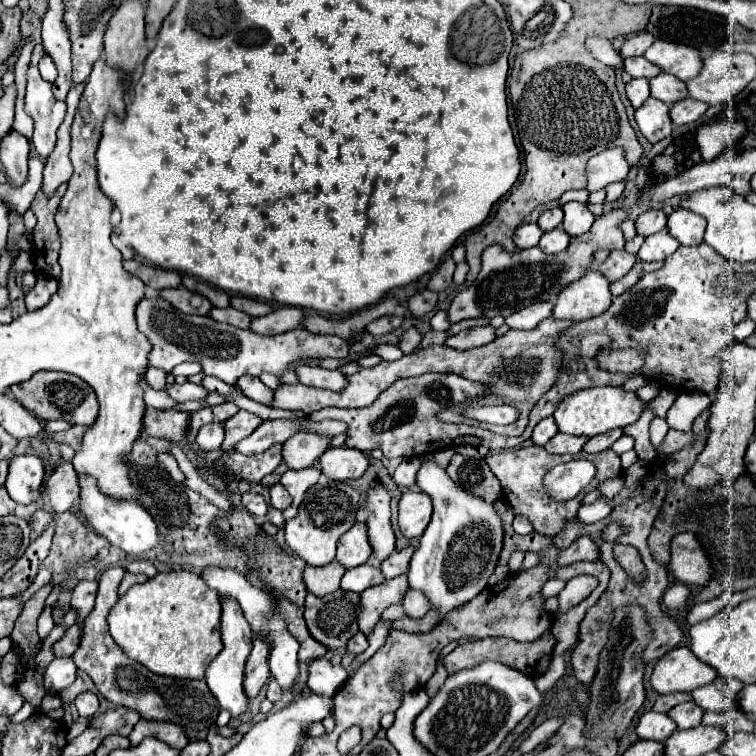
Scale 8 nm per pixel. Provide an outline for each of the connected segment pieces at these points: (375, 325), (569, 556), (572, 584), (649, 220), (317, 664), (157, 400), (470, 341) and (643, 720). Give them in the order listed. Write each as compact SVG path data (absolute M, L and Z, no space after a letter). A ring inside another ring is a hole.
M382 316L382 318L374 320L374 322L370 322L370 324L368 324L368 328L366 328L366 332L374 334L374 336L388 334L388 332L396 330L396 328L402 324L402 320L404 320L402 316Z
M582 536L568 548L560 550L558 564L566 566L570 562L596 562L598 558L600 558L600 546L590 536Z
M576 576L572 580L568 580L566 588L558 594L560 600L560 610L568 610L576 604L580 604L584 598L588 598L592 594L592 590L598 586L598 580L594 576Z
M656 208L646 210L636 218L636 234L644 236L644 238L660 232L664 226L666 226L666 214L662 210L656 210Z
M316 658L308 668L308 686L312 692L334 696L345 679L348 679L348 672L342 664L332 664L328 658Z
M147 388L143 396L146 406L153 407L155 409L176 409L177 404L162 390L154 390L153 388Z
M482 326L482 328L472 328L472 330L462 330L460 334L454 334L446 340L446 346L456 348L456 350L470 350L484 346L488 342L496 340L496 328L494 326Z
M646 712L640 716L640 722L636 726L636 734L644 740L658 740L664 742L672 732L676 730L676 724L670 720L668 714L656 714Z

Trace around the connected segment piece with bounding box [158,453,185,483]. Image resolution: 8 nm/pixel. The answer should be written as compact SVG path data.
M160 453L158 455L158 463L161 468L167 471L173 481L177 483L183 483L185 481L185 476L181 472L174 457L167 453Z

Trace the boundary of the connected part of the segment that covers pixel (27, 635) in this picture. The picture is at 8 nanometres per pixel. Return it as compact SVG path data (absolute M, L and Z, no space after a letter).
M44 584L26 604L22 614L16 620L14 632L12 632L12 642L20 644L20 650L24 654L38 654L40 650L40 636L36 632L36 620L44 608L44 602L48 598L48 594L52 592L52 584Z

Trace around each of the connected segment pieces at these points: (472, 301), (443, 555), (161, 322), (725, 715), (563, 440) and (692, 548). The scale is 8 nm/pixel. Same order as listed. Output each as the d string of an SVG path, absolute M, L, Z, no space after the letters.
M612 210L608 214L602 214L596 218L592 228L582 234L574 236L570 240L570 246L560 254L544 254L538 246L528 250L518 250L514 254L508 254L500 244L492 244L482 252L482 270L472 286L466 286L458 292L458 296L452 300L448 308L448 322L460 322L464 318L492 318L502 314L504 318L512 312L536 302L536 300L556 300L558 292L568 286L572 280L578 280L588 264L592 262L592 256L598 248L624 248L624 236L618 230L618 224L626 218L626 212Z
M422 460L416 484L432 498L434 514L410 560L408 582L410 588L430 596L432 606L444 616L486 588L502 552L504 526L494 504L452 482L436 460Z
M142 298L136 306L138 330L152 342L148 368L172 372L180 362L200 362L204 376L216 376L226 384L236 384L240 376L258 376L260 372L282 374L286 366L298 358L346 358L350 342L340 336L312 334L306 328L296 328L276 336L262 336L252 330L220 324L208 316L190 316L172 308L164 298Z
M740 708L728 712L704 712L702 724L724 728L724 730L742 730L742 732L754 730L754 722Z
M558 432L556 436L552 436L544 448L552 454L576 454L582 450L582 446L586 444L586 436L570 436L570 434L562 434Z
M692 532L676 534L672 538L668 570L678 582L688 586L704 586L708 582L710 562L704 560L704 550Z

